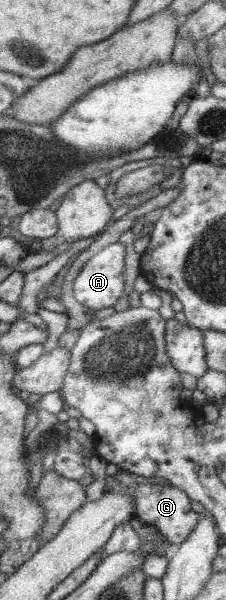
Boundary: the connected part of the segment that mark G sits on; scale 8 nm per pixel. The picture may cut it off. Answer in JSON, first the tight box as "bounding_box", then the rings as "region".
{"bounding_box":[103,475,199,545],"region":[[[108,475],[105,478],[105,488],[103,491],[108,493],[123,493],[123,495],[129,495],[133,499],[134,504],[134,516],[144,523],[148,523],[157,528],[164,539],[168,543],[175,543],[178,545],[181,541],[184,541],[188,534],[196,527],[196,519],[199,514],[192,510],[190,504],[191,499],[176,486],[170,483],[156,484],[156,483],[134,483],[132,487],[128,488],[114,481],[112,475]]]}

